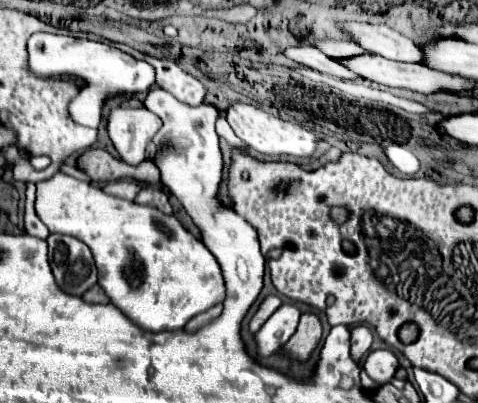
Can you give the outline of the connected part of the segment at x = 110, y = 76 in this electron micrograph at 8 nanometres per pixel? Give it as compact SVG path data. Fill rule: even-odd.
M34 33L28 39L28 69L34 75L78 75L78 79L86 83L86 93L90 93L88 127L92 129L98 129L102 107L108 99L122 93L146 93L154 85L154 71L145 61L136 60L104 43L52 33Z

